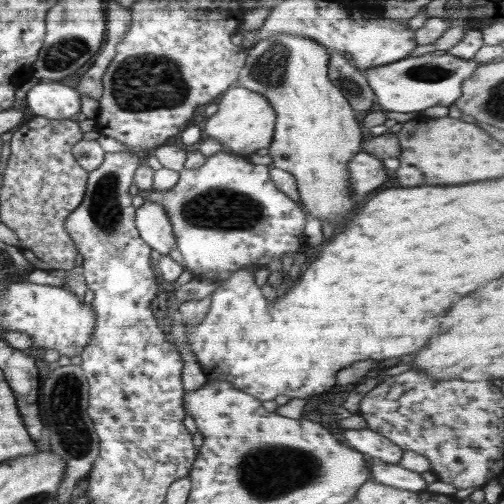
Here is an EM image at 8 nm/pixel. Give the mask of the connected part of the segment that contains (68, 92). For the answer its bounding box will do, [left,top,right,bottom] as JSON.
[24,80,81,120]

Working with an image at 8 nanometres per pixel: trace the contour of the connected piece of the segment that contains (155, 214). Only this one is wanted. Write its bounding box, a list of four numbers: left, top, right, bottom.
[135,202,176,255]

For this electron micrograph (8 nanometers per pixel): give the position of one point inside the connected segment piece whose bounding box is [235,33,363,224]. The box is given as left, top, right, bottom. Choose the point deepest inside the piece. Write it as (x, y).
(316, 133)

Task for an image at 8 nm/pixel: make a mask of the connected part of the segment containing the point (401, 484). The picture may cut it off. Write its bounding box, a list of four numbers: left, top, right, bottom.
[371,460,429,491]

